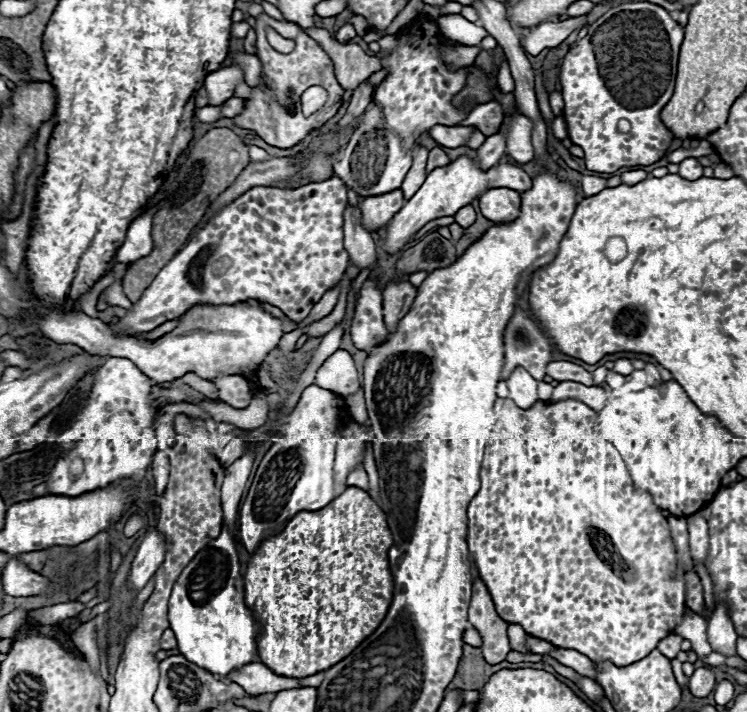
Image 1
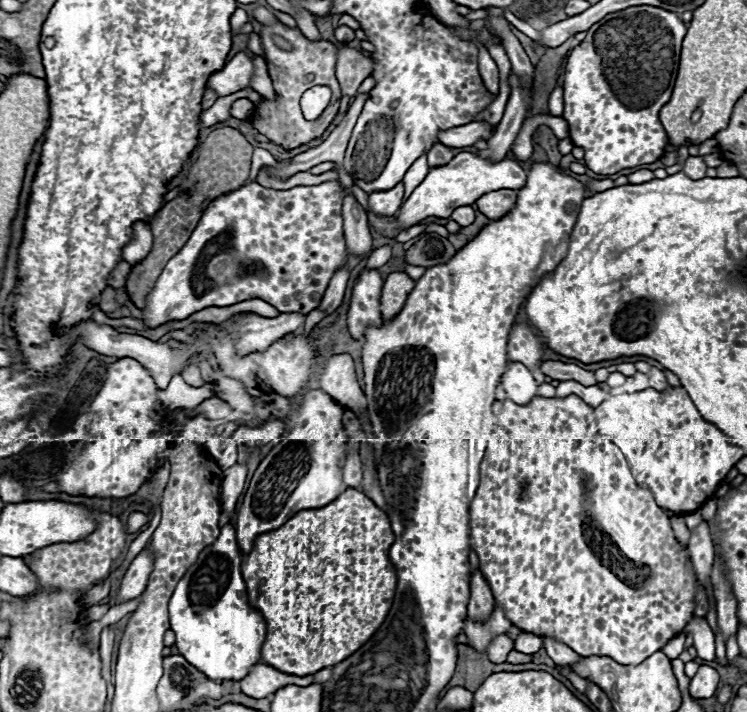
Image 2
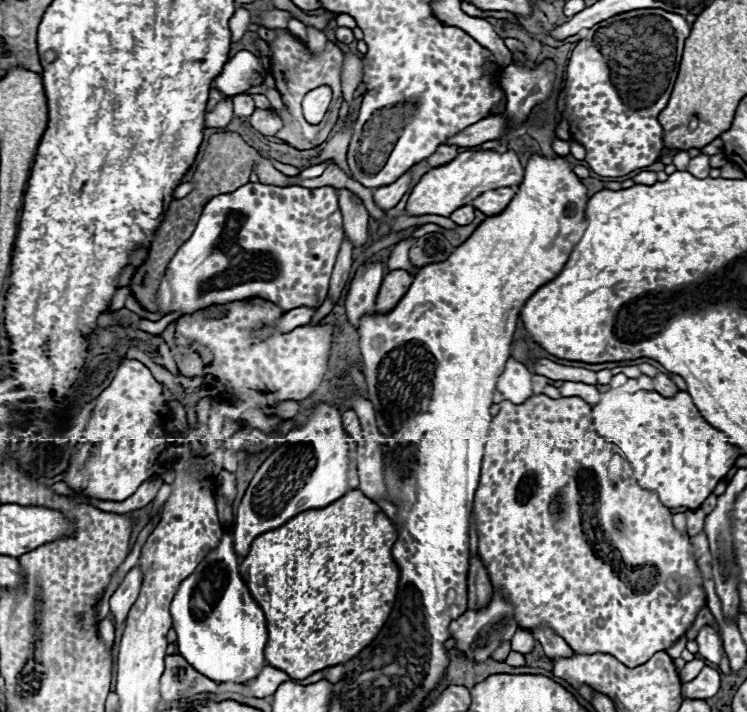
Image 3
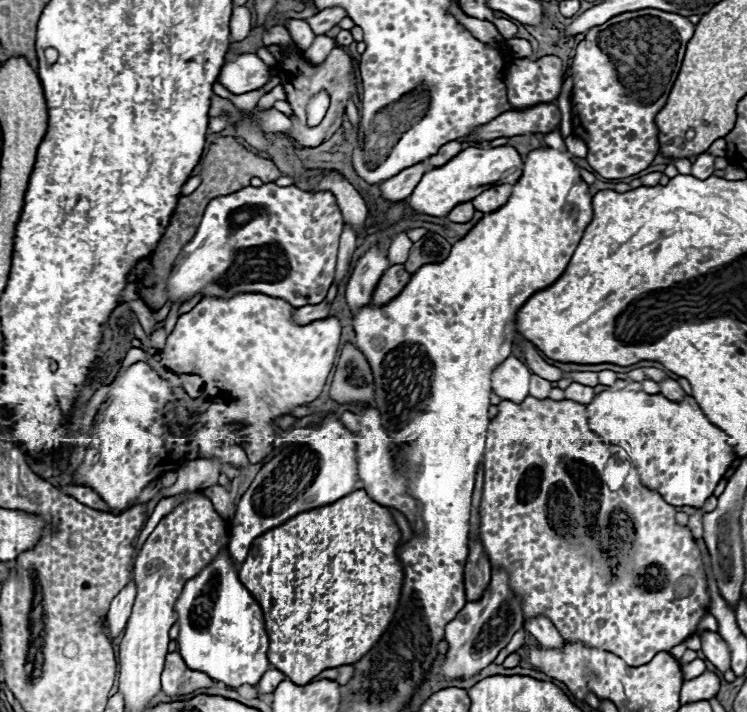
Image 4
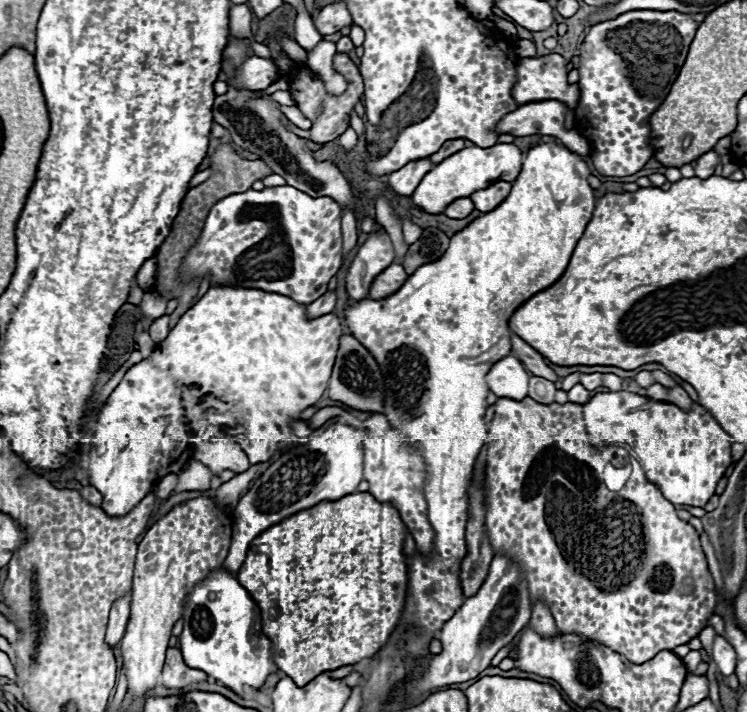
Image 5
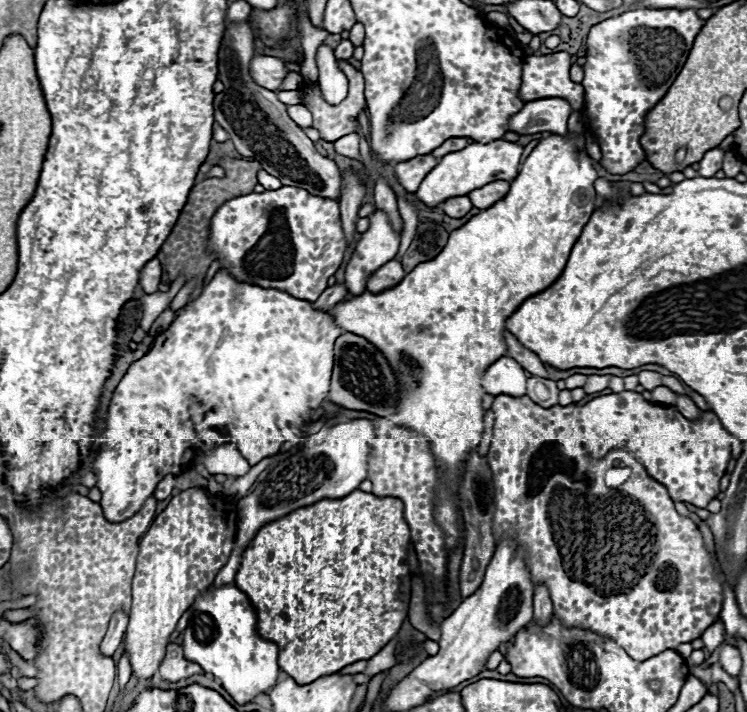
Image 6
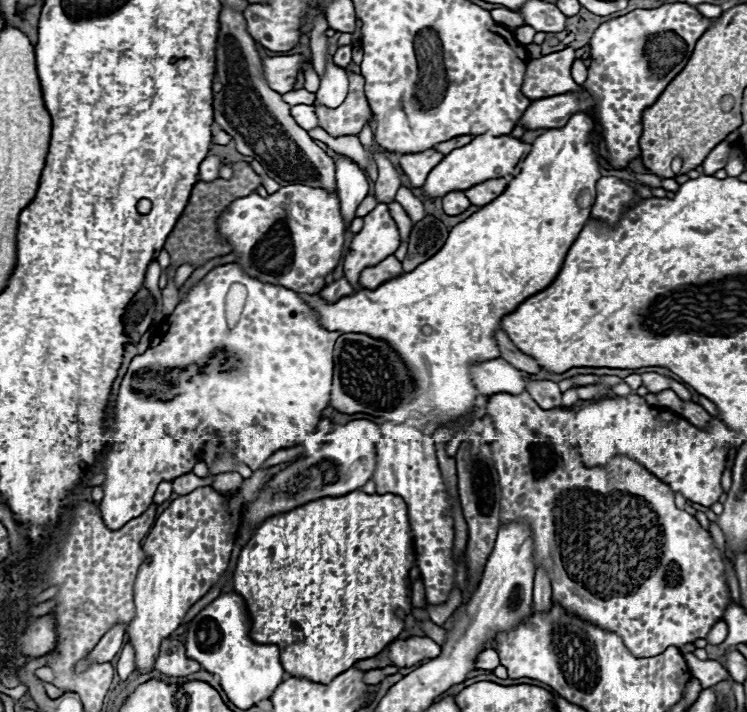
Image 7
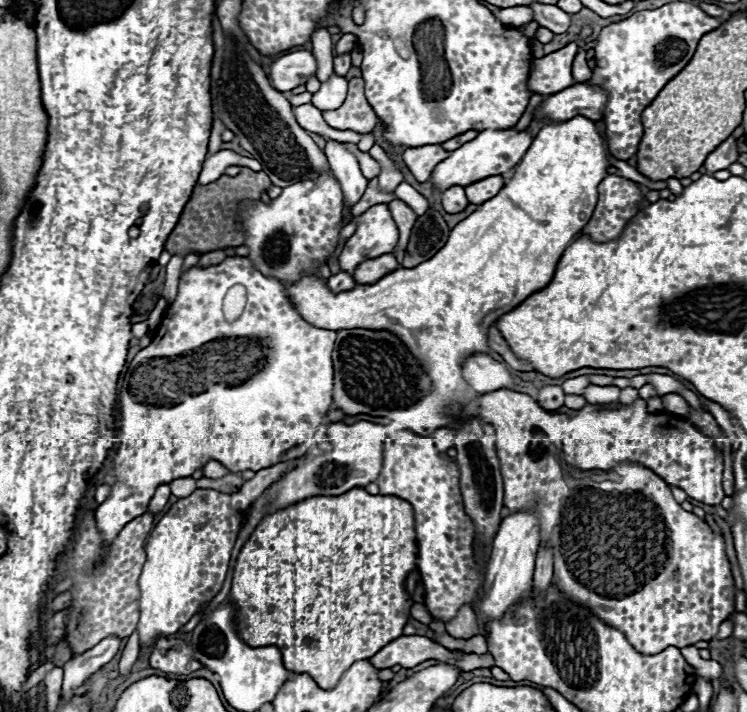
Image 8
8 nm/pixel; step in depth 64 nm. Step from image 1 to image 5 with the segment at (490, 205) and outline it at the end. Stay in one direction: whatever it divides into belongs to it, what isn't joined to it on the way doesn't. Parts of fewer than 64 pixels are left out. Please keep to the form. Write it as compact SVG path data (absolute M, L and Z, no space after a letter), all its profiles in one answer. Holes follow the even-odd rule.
M494 182L492 186L488 186L484 190L478 190L470 198L472 198L476 210L490 212L490 210L494 210L496 206L500 206L506 200L506 196L510 194L510 186L512 186L510 182Z

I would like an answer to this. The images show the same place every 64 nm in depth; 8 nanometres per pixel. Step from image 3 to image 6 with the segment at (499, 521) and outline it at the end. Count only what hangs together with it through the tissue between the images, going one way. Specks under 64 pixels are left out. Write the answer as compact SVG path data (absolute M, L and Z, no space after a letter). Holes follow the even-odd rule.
M496 396L494 404L494 438L490 444L490 452L488 452L488 464L492 470L492 482L494 482L494 504L496 504L496 512L492 518L492 534L496 538L496 542L500 542L502 538L510 538L512 542L518 544L518 548L522 548L524 552L524 562L530 568L530 576L532 576L532 584L544 584L546 588L550 586L550 598L554 604L554 614L556 618L566 626L566 628L582 628L582 630L590 630L602 638L610 638L616 644L620 644L630 658L644 662L664 650L674 650L680 644L692 642L696 638L702 636L702 632L712 626L722 610L722 586L716 578L716 570L710 562L710 554L704 548L704 540L700 530L696 528L696 524L690 518L680 516L674 510L674 502L668 498L666 488L656 482L654 478L648 476L648 472L644 470L644 466L634 460L626 450L610 450L604 458L594 460L582 446L582 426L580 426L580 406L576 404L568 404L568 406L550 406L550 408L542 408L538 404L534 404L528 396L520 396L520 398L512 398L512 396ZM612 466L628 466L632 468L632 476L628 478L626 484L622 484L620 488L608 488L604 484L604 472Z

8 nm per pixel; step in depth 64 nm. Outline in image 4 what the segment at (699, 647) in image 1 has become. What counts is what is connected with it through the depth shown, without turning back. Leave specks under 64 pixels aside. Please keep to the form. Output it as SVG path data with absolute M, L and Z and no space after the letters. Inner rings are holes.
M704 630L700 634L700 640L702 640L702 654L706 656L706 660L710 660L720 672L728 670L730 668L730 652L728 652L726 642L720 638L720 634Z

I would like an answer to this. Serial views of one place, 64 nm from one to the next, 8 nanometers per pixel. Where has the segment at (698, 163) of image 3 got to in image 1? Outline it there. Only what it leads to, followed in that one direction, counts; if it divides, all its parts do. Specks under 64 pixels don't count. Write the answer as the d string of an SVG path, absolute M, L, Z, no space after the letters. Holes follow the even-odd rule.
M686 158L680 162L680 170L678 174L684 178L684 180L696 180L702 176L702 166L698 164L696 158Z

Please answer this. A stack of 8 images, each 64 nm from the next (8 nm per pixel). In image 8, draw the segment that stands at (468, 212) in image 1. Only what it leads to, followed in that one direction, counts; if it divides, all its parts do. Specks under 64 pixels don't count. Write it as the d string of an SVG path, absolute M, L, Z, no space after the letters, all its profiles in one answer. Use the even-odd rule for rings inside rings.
M452 186L442 192L442 206L448 214L458 214L468 206L468 200L464 196L464 188Z

